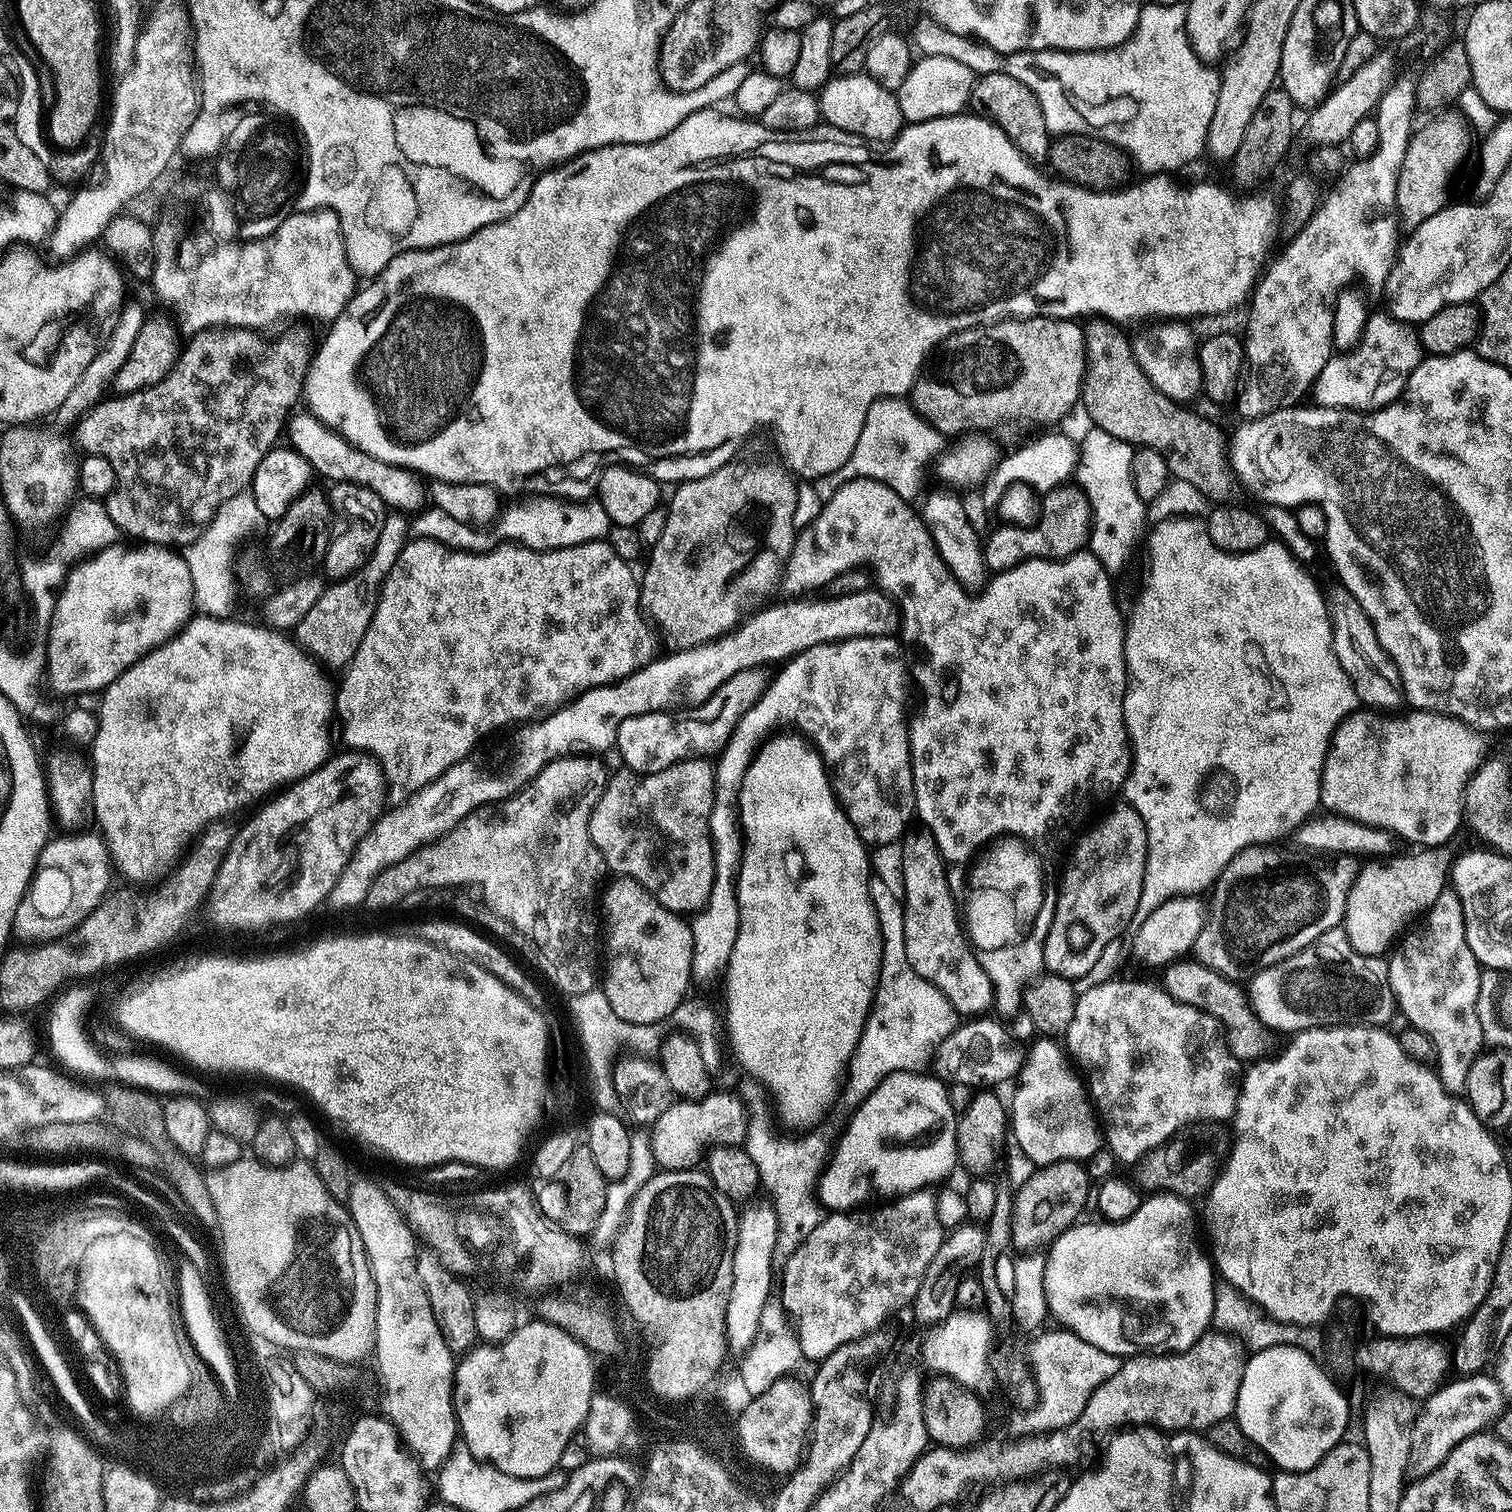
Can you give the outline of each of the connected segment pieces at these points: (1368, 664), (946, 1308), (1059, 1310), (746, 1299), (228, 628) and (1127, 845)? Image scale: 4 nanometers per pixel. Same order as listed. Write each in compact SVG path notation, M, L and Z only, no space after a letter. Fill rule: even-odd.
M1342 586L1336 588L1331 594L1329 592L1326 598L1335 657L1338 658L1339 665L1350 677L1356 697L1363 705L1378 710L1395 709L1392 707L1398 702L1401 703L1402 700L1397 668L1378 642L1373 624L1362 610L1358 600Z
M965 1224L952 1231L945 1237L938 1254L926 1270L922 1282L919 1284L918 1294L912 1303L915 1320L922 1326L932 1328L945 1322L947 1317L955 1311L957 1288L963 1276L979 1267L982 1250L985 1246L985 1231L976 1224Z
M1149 1195L1125 1221L1076 1222L1053 1241L1046 1252L1045 1298L1051 1319L1056 1319L1057 1325L1114 1358L1184 1352L1212 1328L1214 1264L1196 1237L1197 1213L1192 1213L1182 1197L1172 1195Z
M771 1207L752 1208L739 1217L739 1238L736 1240L732 1299L728 1305L727 1335L731 1351L747 1351L749 1345L759 1335L758 1320L760 1310L768 1298L772 1280L772 1256L780 1231L776 1213ZM743 1306L746 1306L745 1310Z
M203 614L193 615L172 639L167 640L162 647L147 652L142 659L134 662L121 676L117 676L103 689L104 697L101 698L100 710L98 709L97 732L90 740L92 744L90 771L93 778L90 808L94 814L96 811L96 820L100 823L98 832L108 846L108 855L115 871L119 875L121 872L126 879L133 880L136 884L148 884L151 880L156 882L168 876L176 868L181 857L189 851L193 841L206 828L217 822L224 822L227 816L232 816L243 808L251 809L269 794L296 783L303 776L309 776L333 755L332 728L334 732L336 693L333 682L331 684L327 674L324 673L327 671L305 652L295 639L287 640L288 636L283 631L263 627L256 622L243 624L240 620L232 619Z
M1119 802L1120 804L1113 803L1110 807L1110 812L1106 813L1090 830L1083 832L1077 837L1077 840L1073 843L1071 850L1069 851L1070 858L1065 861L1063 870L1060 874L1060 879L1057 887L1057 897L1054 918L1051 922L1051 928L1048 931L1046 942L1043 946L1043 962L1044 969L1048 974L1054 974L1058 977L1064 977L1068 979L1076 979L1085 975L1091 970L1092 966L1098 962L1100 952L1104 949L1104 946L1114 940L1114 938L1123 935L1126 930L1126 926L1133 923L1133 920L1137 917L1136 912L1138 908L1138 902L1141 901L1142 882L1145 876L1145 862L1148 858L1148 839L1146 838L1145 823L1142 822L1141 815L1138 814L1133 807L1129 806L1127 802Z

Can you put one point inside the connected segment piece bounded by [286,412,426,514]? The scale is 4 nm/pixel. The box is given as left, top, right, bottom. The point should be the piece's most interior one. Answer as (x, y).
(330, 455)

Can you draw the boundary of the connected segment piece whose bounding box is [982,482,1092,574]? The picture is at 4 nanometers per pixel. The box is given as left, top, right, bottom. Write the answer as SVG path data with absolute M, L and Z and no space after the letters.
M1072 482L1043 493L1039 520L1031 527L996 528L983 541L984 564L989 573L1005 572L1024 560L1062 560L1081 551L1089 543L1092 508L1083 489Z

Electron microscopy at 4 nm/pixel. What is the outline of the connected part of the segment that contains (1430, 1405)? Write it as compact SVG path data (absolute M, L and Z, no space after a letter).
M1471 1373L1458 1379L1447 1381L1419 1407L1411 1430L1407 1479L1417 1480L1432 1473L1454 1450L1454 1446L1489 1427L1503 1413L1506 1406L1504 1392L1493 1375Z

